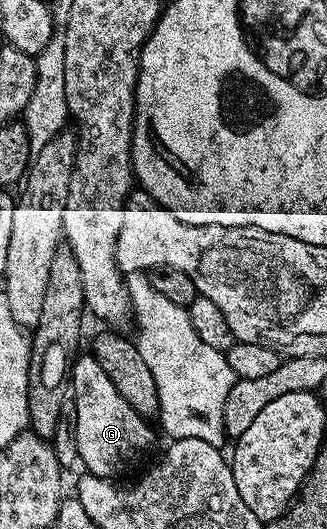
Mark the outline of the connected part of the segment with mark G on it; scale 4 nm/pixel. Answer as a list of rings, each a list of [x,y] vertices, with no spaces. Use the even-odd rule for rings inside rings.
[[[82,355],[74,362],[72,374],[72,400],[76,407],[76,443],[78,459],[85,472],[97,477],[117,478],[138,465],[150,453],[154,445],[151,422],[141,417],[130,406],[128,399],[112,387],[112,379],[104,375],[104,367],[96,363],[92,355]]]

